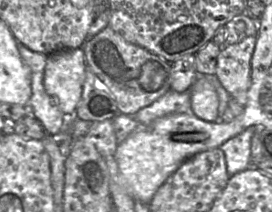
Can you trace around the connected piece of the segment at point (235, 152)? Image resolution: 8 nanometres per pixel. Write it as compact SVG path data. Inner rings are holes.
M250 126L235 137L224 142L220 149L224 152L229 176L251 168L251 140L256 127Z

